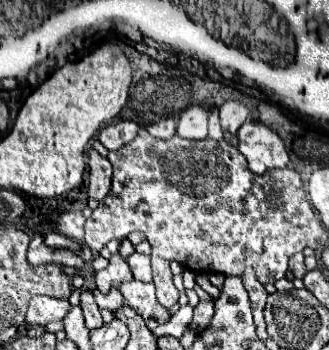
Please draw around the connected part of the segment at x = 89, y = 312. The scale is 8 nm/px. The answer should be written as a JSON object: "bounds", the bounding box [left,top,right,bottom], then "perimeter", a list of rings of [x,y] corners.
{"bounds":[81,290,103,330],"perimeter":[[[83,290],[81,292],[81,308],[83,308],[83,316],[85,316],[85,324],[89,330],[93,328],[99,328],[103,324],[103,318],[101,318],[101,310],[95,302],[95,296],[91,290]]]}

